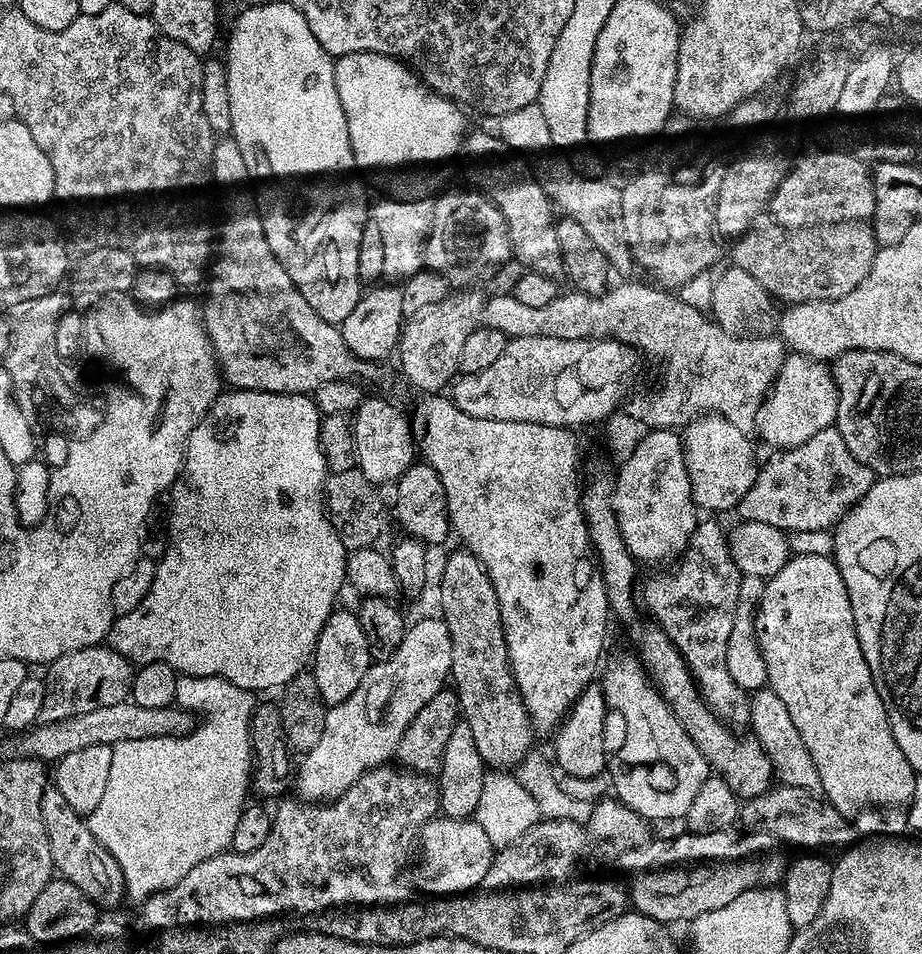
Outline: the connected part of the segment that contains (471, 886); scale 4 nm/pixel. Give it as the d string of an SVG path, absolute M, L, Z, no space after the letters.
M443 814L437 815L435 820L426 825L422 848L423 844L424 861L420 864L420 872L428 879L428 888L432 891L429 893L437 897L451 898L479 889L492 868L494 849L476 818L455 820Z

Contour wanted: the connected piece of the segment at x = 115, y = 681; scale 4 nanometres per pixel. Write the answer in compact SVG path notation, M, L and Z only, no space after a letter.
M100 644L62 654L47 665L45 672L48 673L43 673L44 697L40 720L45 724L58 722L62 718L98 710L98 706L114 706L129 699L133 671L134 665L131 660Z

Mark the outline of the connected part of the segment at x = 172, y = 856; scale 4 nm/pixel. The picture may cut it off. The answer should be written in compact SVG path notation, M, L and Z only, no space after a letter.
M180 678L176 682L175 703L197 714L205 712L205 716L187 736L138 738L115 745L106 794L86 817L94 838L118 862L129 901L143 902L156 892L173 888L198 862L206 862L206 858L225 851L232 843L234 825L249 799L250 773L254 768L252 711L258 703L257 693L219 678Z

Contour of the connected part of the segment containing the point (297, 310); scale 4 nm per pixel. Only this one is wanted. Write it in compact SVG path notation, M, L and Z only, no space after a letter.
M236 208L218 228L218 251L210 264L208 301L202 304L204 329L212 343L212 352L220 375L233 389L245 392L280 392L283 396L315 393L322 382L355 380L376 384L381 365L375 360L361 360L346 346L344 333L337 325L323 320L302 298L298 286L286 274L282 262L274 258L270 242L264 237L260 212L252 208Z

